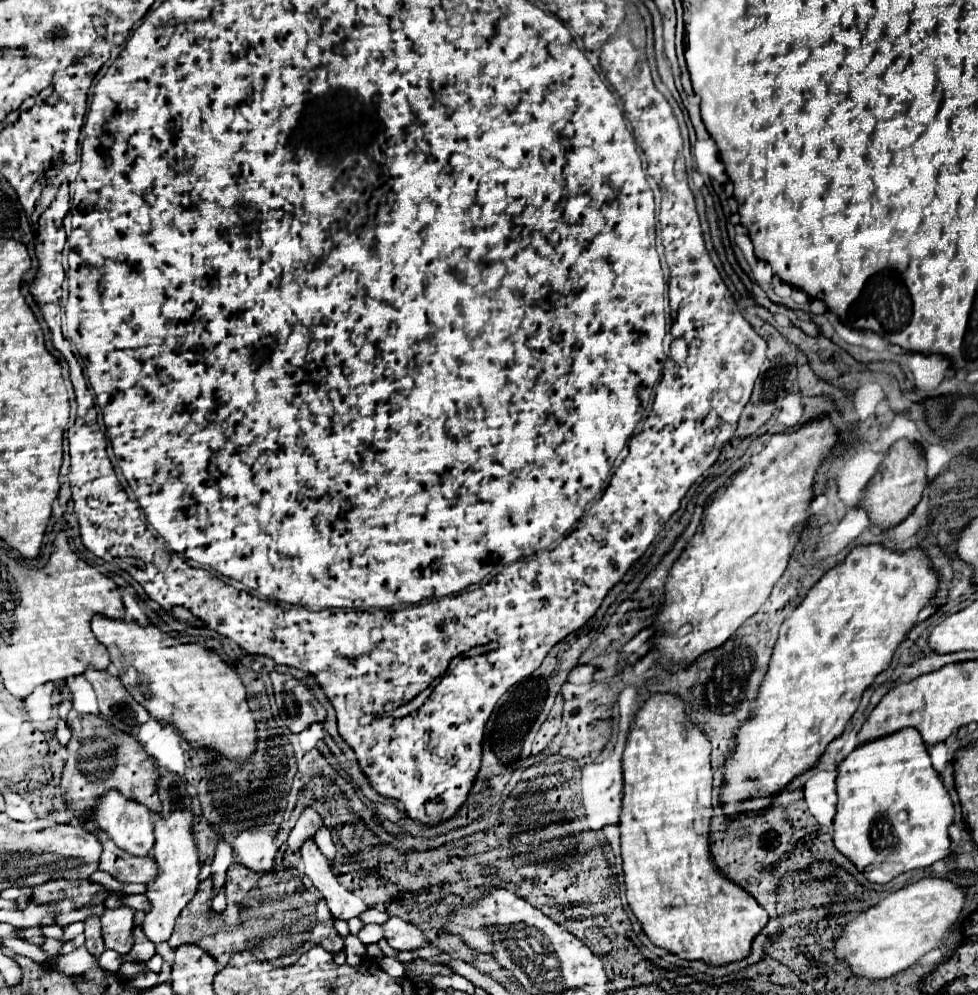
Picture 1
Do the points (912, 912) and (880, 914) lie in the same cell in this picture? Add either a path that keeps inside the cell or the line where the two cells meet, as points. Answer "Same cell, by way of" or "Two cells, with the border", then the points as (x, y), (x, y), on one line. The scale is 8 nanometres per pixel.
Same cell, by way of (896, 917)

